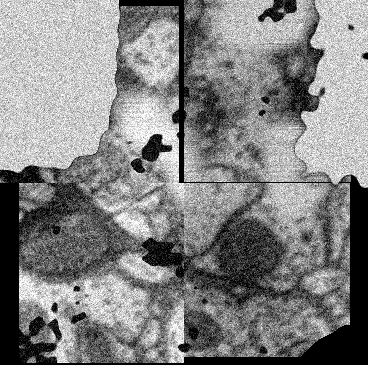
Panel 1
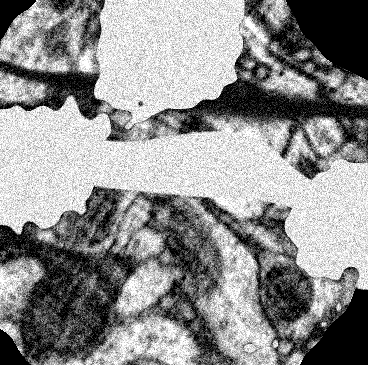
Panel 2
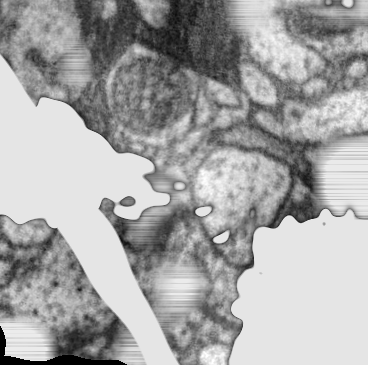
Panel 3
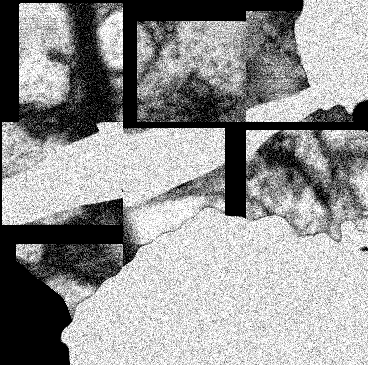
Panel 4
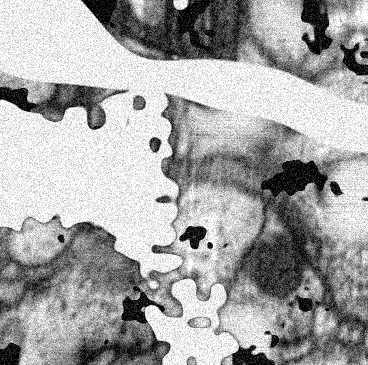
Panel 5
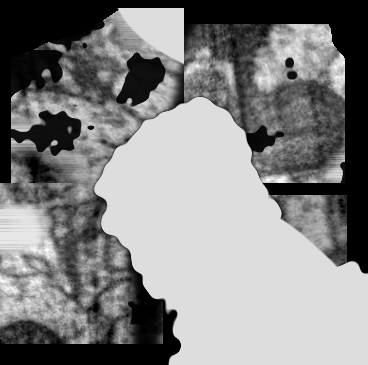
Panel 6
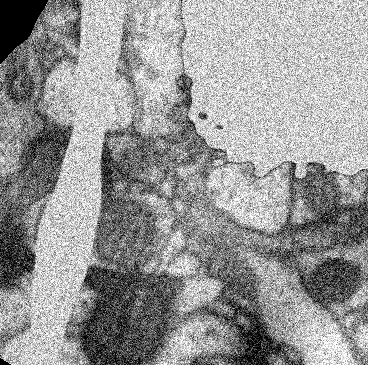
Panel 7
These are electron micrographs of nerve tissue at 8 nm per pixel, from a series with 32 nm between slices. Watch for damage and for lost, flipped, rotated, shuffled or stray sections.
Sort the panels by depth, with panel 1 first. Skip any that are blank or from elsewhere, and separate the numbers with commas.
1, 5, 3, 4, 7, 2, 6

